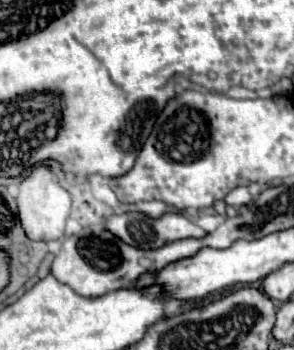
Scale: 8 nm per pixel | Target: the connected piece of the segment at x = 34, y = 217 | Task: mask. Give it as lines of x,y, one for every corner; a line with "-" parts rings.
38,164
32,168
28,176
22,178
20,182
20,194
18,194
18,216
24,226
24,232
32,240
54,240
64,236
64,224
70,214
70,204
72,198
68,190
64,190
56,182
56,174
52,172
50,166

